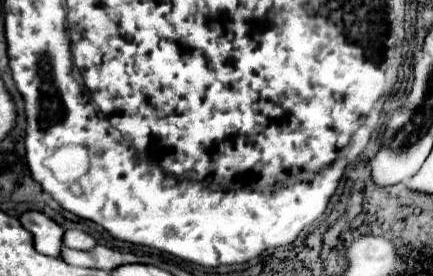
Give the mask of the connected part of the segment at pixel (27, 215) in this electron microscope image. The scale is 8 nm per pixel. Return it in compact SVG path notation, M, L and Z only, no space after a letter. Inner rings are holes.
M28 210L20 216L20 222L28 232L32 232L34 246L38 252L44 252L46 256L56 256L56 258L60 256L64 230L54 220L50 220L42 212Z

